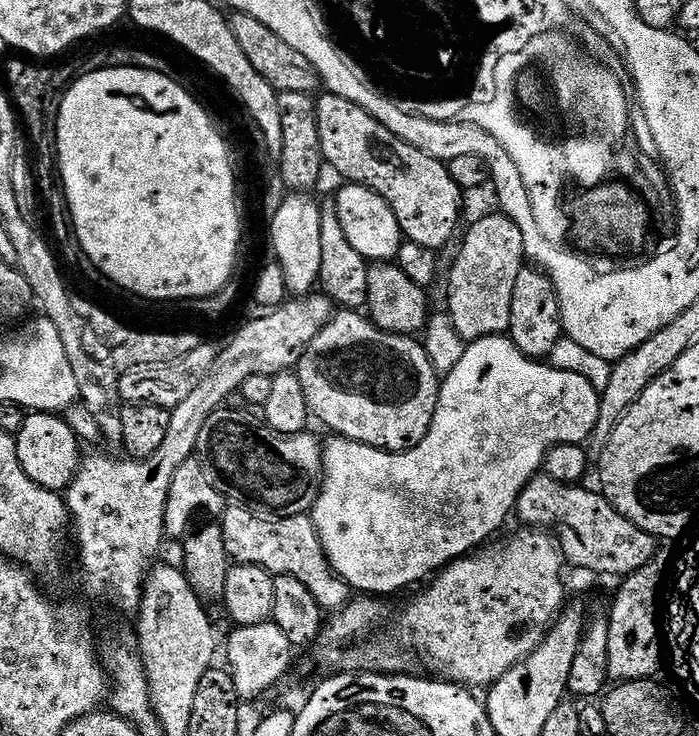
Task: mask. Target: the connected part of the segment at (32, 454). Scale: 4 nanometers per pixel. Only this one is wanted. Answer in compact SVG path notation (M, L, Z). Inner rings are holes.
M32 412L25 416L28 417L20 432L15 433L18 462L22 462L22 470L34 483L41 484L52 492L63 493L80 469L82 444L63 415Z

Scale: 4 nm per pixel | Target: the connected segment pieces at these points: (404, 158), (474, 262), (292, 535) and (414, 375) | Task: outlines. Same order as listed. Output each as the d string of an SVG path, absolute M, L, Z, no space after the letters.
M324 94L316 100L316 117L318 118L318 138L322 146L327 167L333 168L349 184L361 184L374 190L394 210L403 239L418 246L440 250L448 243L460 224L460 189L450 178L445 161L438 160L422 150L410 146L406 141L396 137L388 127L380 124L362 106L355 105L346 98Z
M493 210L489 216L476 220L464 236L464 245L448 272L448 307L453 325L465 342L471 342L487 336L502 336L510 326L510 302L514 294L514 278L518 278L521 268L525 267L522 231L508 216L499 210Z
M225 507L219 523L222 526L222 534L226 538L229 560L238 564L256 564L272 573L273 577L298 578L298 582L302 582L302 586L306 586L306 590L314 594L321 609L343 608L350 599L349 586L330 566L311 515L279 518L264 516L252 516L248 508Z
M340 310L308 344L300 358L298 375L309 413L329 428L329 433L381 448L383 452L405 452L430 430L440 397L441 377L431 365L427 350L419 339L384 332L356 310Z

